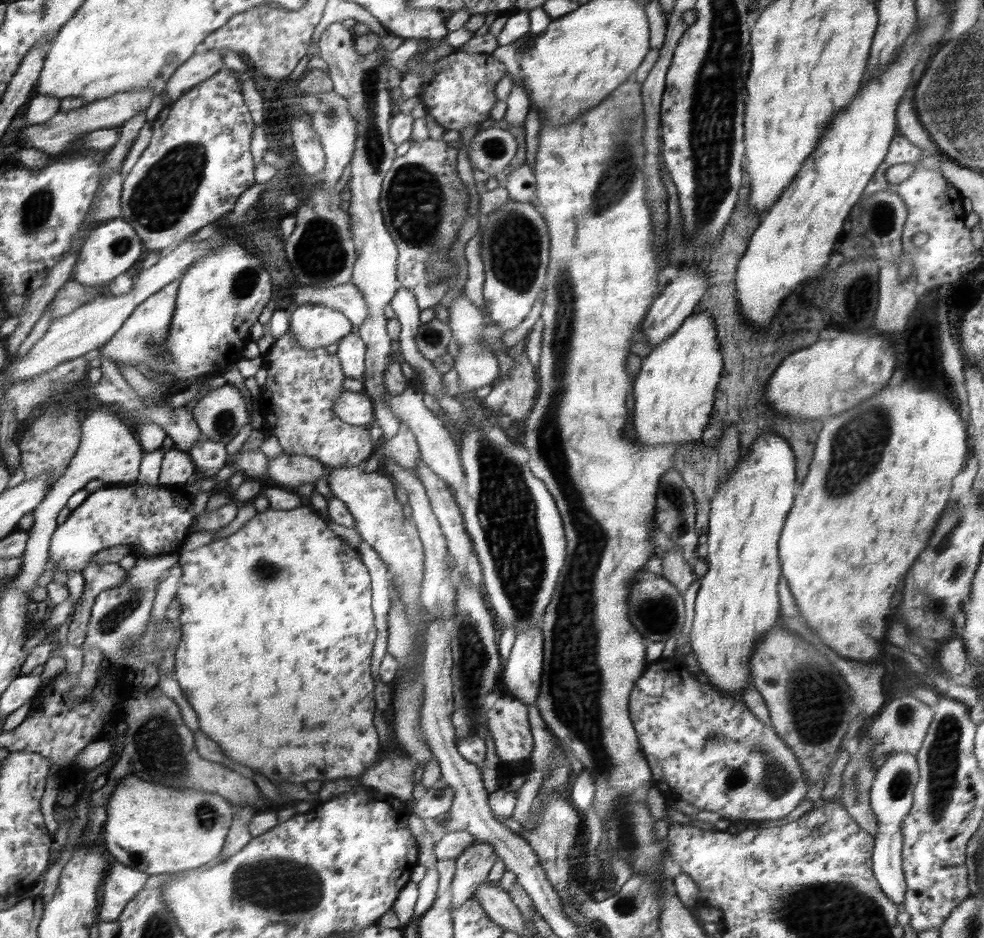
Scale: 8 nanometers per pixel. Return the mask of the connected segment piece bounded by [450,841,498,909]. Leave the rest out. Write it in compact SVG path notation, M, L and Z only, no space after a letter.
M475 841L455 859L456 870L450 888L450 892L452 892L451 907L458 909L460 904L471 897L477 890L477 886L486 880L496 857L498 856L495 853L495 848L491 844Z

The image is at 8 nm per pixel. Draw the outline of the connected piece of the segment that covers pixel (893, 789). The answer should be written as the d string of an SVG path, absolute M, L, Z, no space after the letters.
M895 752L887 757L886 762L876 771L871 794L871 809L879 822L875 836L875 850L872 853L872 868L876 880L891 900L896 904L904 902L906 881L903 873L901 824L913 805L913 790L920 778L918 757L910 752Z

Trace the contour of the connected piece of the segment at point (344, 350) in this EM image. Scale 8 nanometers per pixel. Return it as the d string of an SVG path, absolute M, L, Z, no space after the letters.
M356 329L344 339L340 339L336 354L342 361L342 369L348 378L362 378L365 372L366 345Z

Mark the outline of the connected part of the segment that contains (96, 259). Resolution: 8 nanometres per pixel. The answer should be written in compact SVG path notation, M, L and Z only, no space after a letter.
M120 216L91 231L88 243L81 250L74 278L88 286L109 284L124 273L136 273L142 254L144 254L143 238L131 221Z

